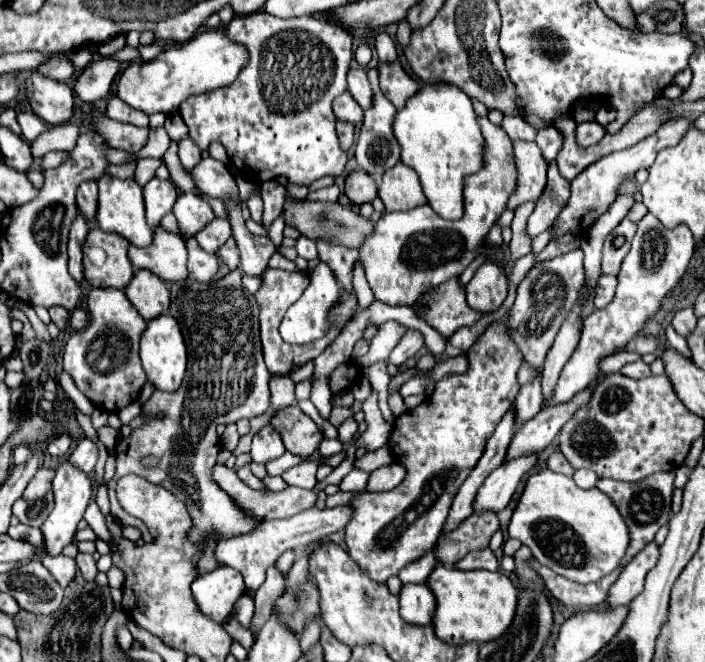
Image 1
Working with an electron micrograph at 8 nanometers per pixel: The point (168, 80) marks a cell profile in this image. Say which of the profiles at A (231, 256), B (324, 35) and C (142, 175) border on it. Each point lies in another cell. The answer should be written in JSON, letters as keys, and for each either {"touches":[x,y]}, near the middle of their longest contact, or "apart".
{"A":"apart","B":{"touches":[235,76]},"C":"apart"}

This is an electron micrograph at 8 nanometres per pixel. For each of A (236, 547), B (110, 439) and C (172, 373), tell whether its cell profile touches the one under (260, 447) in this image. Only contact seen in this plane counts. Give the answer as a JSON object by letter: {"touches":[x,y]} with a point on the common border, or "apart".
{"A":"apart","B":"apart","C":"apart"}

